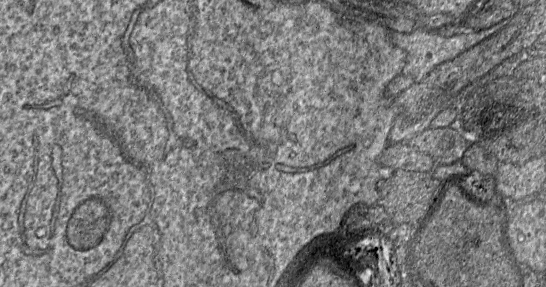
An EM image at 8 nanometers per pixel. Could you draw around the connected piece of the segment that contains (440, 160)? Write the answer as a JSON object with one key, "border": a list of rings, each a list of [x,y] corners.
{"border":[[[431,126],[408,141],[402,141],[417,150],[430,155],[437,164],[451,164],[460,161],[470,146],[468,138],[452,126],[432,128]]]}

